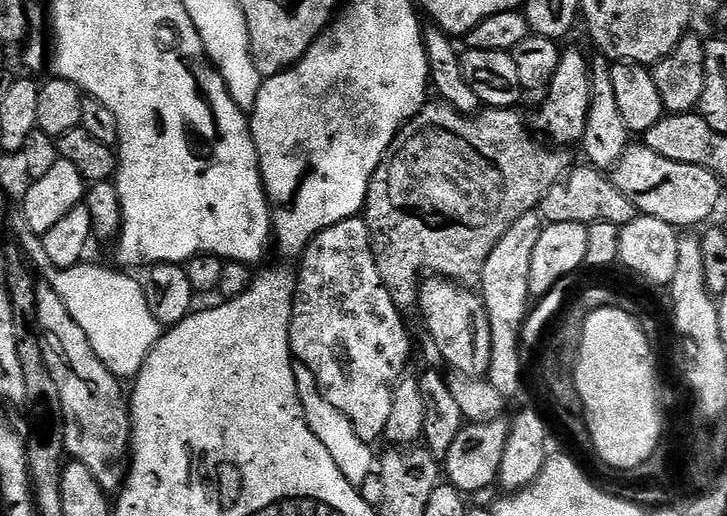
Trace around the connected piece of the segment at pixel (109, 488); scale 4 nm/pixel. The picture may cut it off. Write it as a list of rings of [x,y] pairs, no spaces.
[[[42,286],[36,288],[36,327],[40,345],[44,351],[44,361],[54,378],[54,386],[58,390],[60,411],[64,418],[64,450],[72,460],[82,462],[90,474],[102,486],[104,491],[112,494],[123,488],[126,479],[126,465],[130,460],[132,447],[132,410],[126,388],[104,363],[94,354],[94,346],[86,338],[82,326],[74,322],[68,309],[68,301],[55,287]]]

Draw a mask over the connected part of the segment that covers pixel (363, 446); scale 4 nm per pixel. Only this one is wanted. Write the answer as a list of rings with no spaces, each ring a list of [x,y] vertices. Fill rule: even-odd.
[[[293,363],[292,369],[298,386],[304,417],[310,426],[310,430],[314,430],[318,442],[322,442],[322,446],[326,446],[326,450],[330,450],[330,458],[334,458],[334,466],[338,466],[338,470],[342,470],[346,482],[357,486],[365,484],[374,474],[374,469],[378,464],[377,453],[372,453],[373,445],[367,440],[358,438],[350,418],[346,418],[346,414],[342,414],[334,406],[330,406],[330,402],[326,402],[314,374],[310,374],[310,370],[304,364]]]

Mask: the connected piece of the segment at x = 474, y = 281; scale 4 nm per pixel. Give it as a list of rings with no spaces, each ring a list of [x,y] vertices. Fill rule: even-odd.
[[[425,103],[421,112],[400,129],[399,134],[394,138],[394,142],[386,150],[382,162],[374,170],[374,174],[370,178],[368,193],[364,199],[362,218],[368,224],[368,233],[372,235],[372,253],[376,259],[378,274],[382,278],[386,290],[390,290],[390,298],[394,302],[394,306],[401,310],[417,307],[422,277],[425,274],[442,276],[446,280],[455,280],[456,283],[465,286],[479,285],[480,275],[486,266],[486,258],[490,258],[490,250],[494,250],[494,246],[500,241],[502,234],[506,234],[506,230],[510,230],[510,226],[514,226],[514,222],[518,222],[518,218],[522,218],[522,214],[533,211],[544,195],[548,193],[550,186],[554,186],[558,181],[564,179],[570,168],[568,156],[564,153],[567,151],[557,150],[552,146],[543,148],[535,140],[537,137],[533,135],[530,128],[530,133],[528,133],[528,128],[524,125],[524,120],[519,116],[519,111],[516,108],[485,107],[471,116],[456,111],[455,108],[446,103],[432,103]]]

